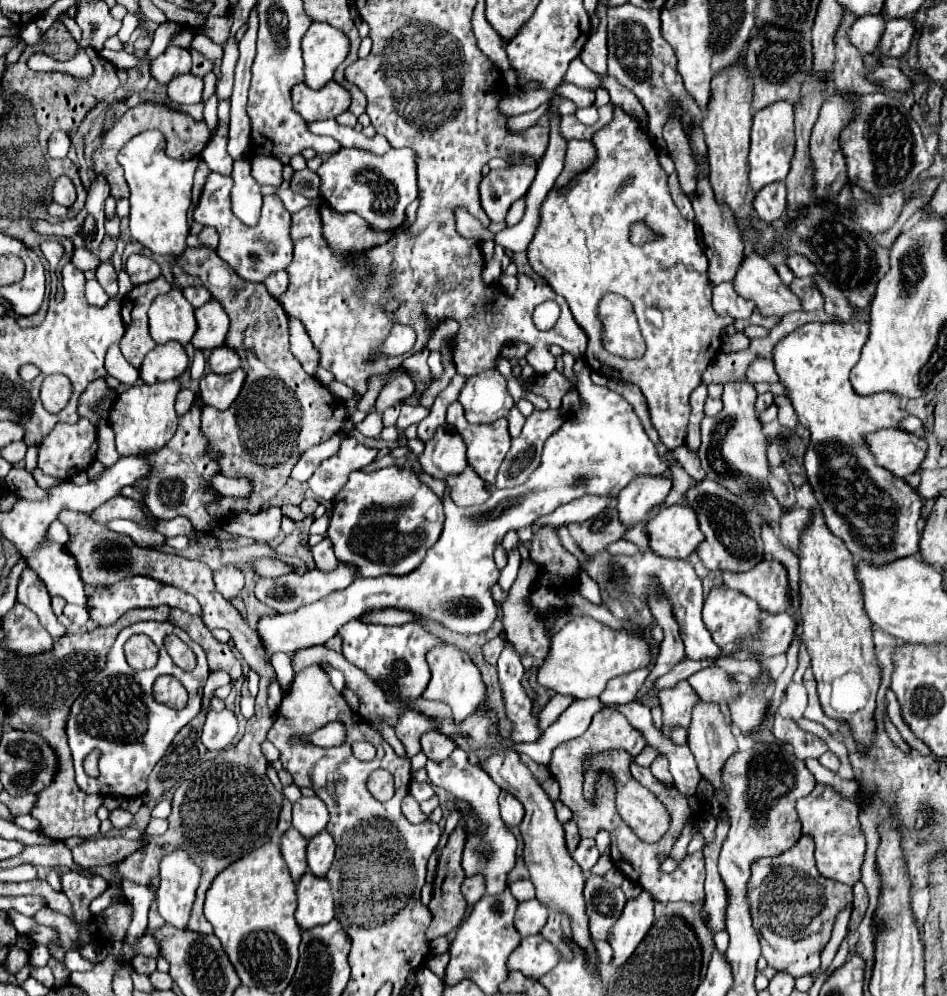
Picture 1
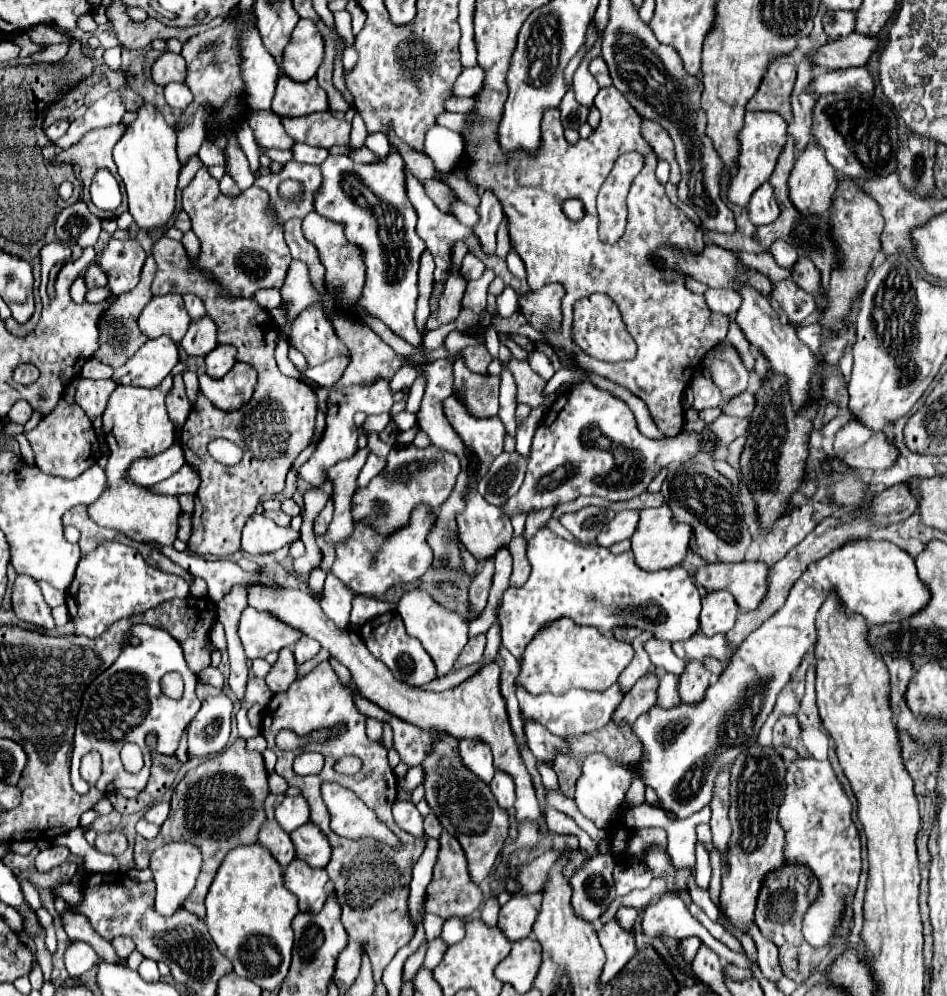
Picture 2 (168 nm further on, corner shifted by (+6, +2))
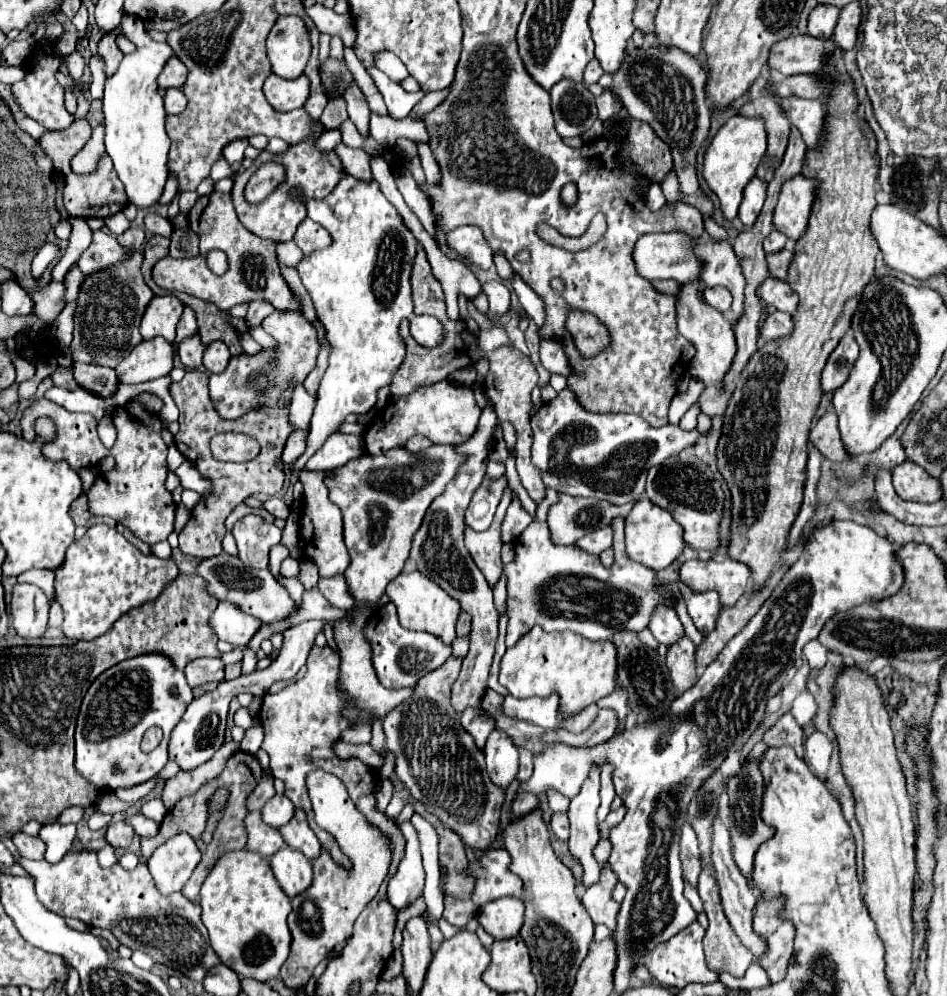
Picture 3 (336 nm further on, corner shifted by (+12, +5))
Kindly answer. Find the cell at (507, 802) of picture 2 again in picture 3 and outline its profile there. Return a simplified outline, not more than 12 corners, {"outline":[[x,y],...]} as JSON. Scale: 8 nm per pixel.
{"outline":[[492,731],[484,755],[494,785],[506,789],[518,773],[518,749]]}

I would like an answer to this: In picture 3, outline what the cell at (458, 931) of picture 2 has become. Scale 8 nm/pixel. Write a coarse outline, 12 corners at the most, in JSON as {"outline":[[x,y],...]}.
{"outline":[[444,897],[444,919],[462,929],[478,913],[472,901]]}

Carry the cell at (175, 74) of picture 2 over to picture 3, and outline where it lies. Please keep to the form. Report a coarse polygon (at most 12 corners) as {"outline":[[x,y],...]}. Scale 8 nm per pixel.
{"outline":[[176,55],[158,75],[162,89],[182,87],[188,69]]}

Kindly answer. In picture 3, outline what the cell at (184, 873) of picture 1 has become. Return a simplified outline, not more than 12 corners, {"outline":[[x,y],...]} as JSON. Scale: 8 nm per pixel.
{"outline":[[188,833],[162,843],[148,869],[162,895],[182,891],[200,851]]}

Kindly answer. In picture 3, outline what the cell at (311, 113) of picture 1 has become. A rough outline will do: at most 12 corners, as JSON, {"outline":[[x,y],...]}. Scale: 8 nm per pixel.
{"outline":[[278,75],[264,81],[264,95],[276,111],[302,107],[310,93],[308,77]]}

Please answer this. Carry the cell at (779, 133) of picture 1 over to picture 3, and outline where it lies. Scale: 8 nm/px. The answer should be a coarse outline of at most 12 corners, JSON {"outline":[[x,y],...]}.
{"outline":[[732,115],[704,155],[726,219],[766,153],[760,117]]}

